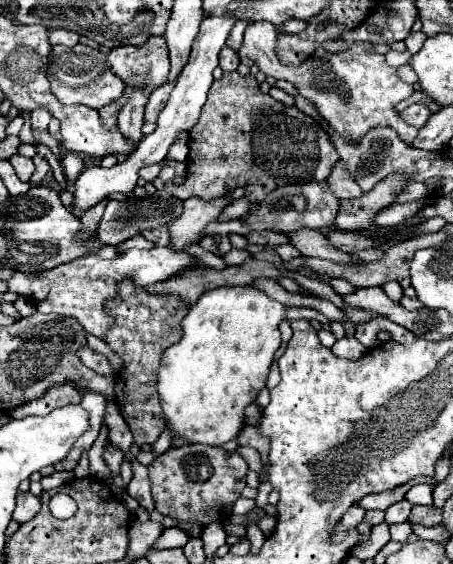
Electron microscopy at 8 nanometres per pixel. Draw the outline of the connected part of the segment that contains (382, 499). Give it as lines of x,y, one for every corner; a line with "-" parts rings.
417,476
417,478
409,480
407,484
397,486
397,488
393,488
393,490
387,490
387,492
381,492
381,494
369,494
369,496
365,496
365,498
359,502
359,506
361,506
365,512
369,512
369,510
387,510
391,504
399,502
399,500
405,496
405,492
407,492
413,484
419,484
419,482
433,484
433,486
437,484
435,478
429,478
429,476

